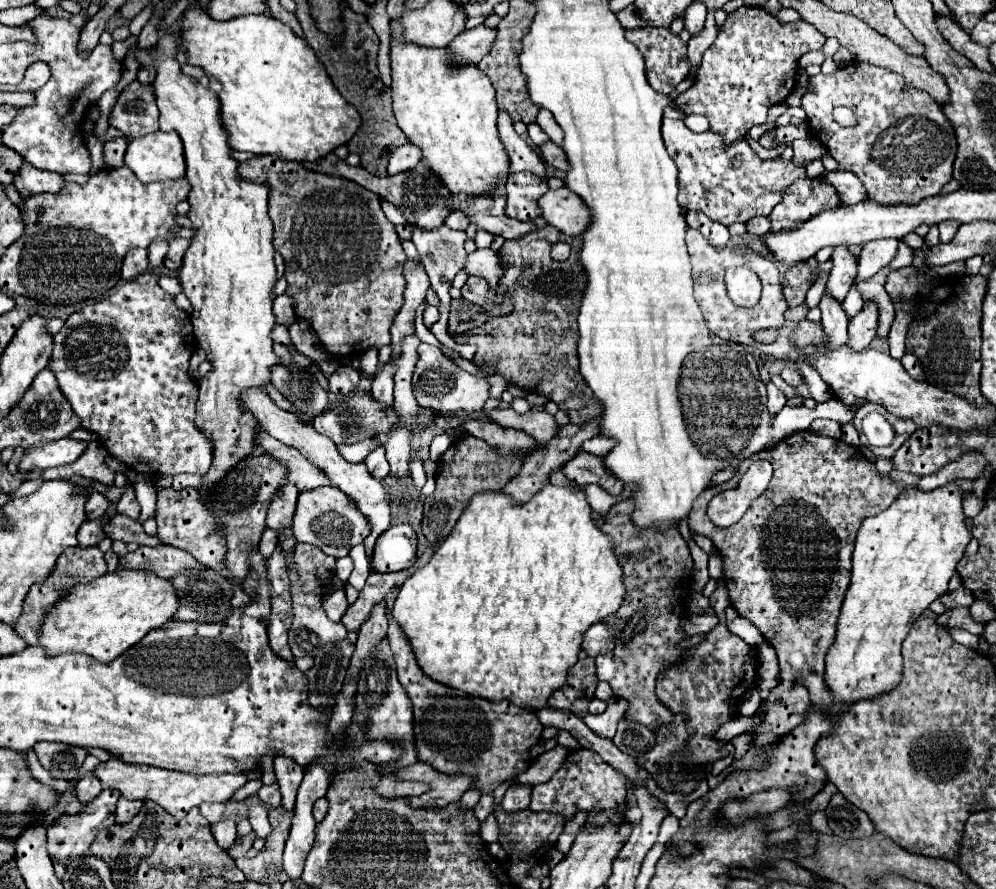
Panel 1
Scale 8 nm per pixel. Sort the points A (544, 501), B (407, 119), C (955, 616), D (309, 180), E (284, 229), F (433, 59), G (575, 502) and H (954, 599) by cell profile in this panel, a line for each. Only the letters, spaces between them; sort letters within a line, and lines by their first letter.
A G
B F
C
D E
H

